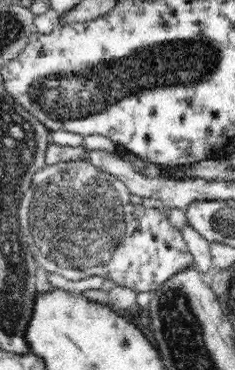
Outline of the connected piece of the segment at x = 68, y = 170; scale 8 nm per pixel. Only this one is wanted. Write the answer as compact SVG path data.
M66 162L54 165L47 165L42 168L42 171L35 173L32 176L31 186L26 189L22 196L20 206L18 206L19 224L30 251L34 252L36 261L39 266L42 266L47 272L55 272L64 276L68 280L82 280L88 276L102 276L104 279L111 278L116 285L120 285L134 290L136 294L139 292L154 292L158 290L168 279L178 274L180 271L185 270L186 267L194 267L193 256L187 247L183 235L169 222L169 218L163 213L162 210L156 208L145 208L142 203L134 204L130 201L131 192L127 186L116 178L113 174L105 175L102 171L94 165L87 162Z

